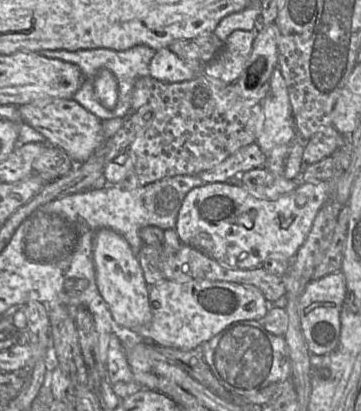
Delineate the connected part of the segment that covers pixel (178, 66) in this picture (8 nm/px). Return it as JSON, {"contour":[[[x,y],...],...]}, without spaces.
{"contour":[[[169,47],[156,50],[149,69],[153,78],[168,83],[188,81],[196,76],[196,73]]]}

